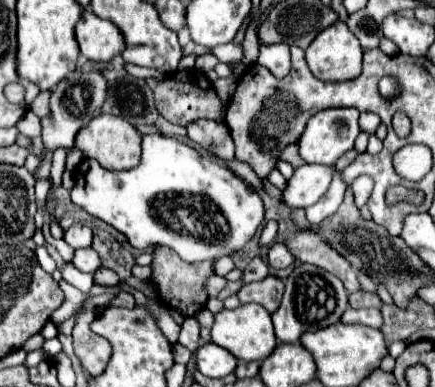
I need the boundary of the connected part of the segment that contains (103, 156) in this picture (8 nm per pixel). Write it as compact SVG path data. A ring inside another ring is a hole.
M111 114L95 116L75 138L75 146L107 170L131 170L141 162L141 132L127 120Z

